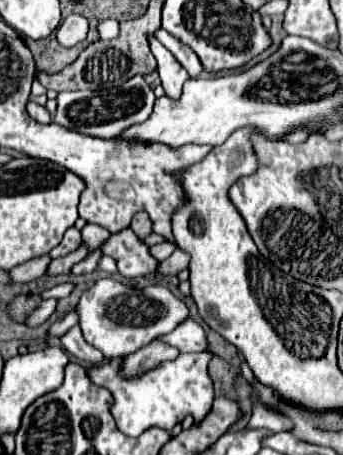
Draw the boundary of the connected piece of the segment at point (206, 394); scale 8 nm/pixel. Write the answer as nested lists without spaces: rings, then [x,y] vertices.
[[[199,353],[191,357],[177,357],[175,361],[163,361],[155,369],[145,371],[143,375],[125,377],[121,375],[123,357],[115,357],[101,365],[93,365],[87,369],[87,377],[93,385],[107,387],[113,395],[111,415],[117,421],[119,431],[129,437],[139,437],[143,431],[151,427],[159,427],[163,431],[171,431],[177,423],[181,423],[187,415],[193,417],[195,423],[201,423],[213,405],[213,381],[207,373],[207,363],[211,353]]]

